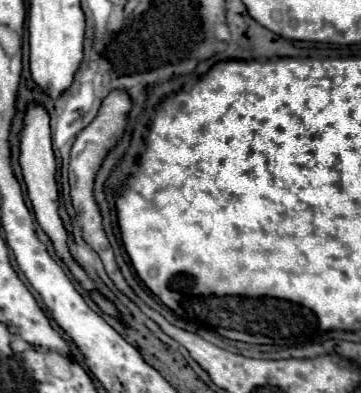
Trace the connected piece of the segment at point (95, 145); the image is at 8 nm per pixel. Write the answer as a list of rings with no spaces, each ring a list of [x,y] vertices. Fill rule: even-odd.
[[[115,90],[111,92],[105,100],[103,100],[103,106],[99,110],[99,116],[77,136],[73,148],[71,148],[71,158],[69,158],[69,186],[71,186],[71,202],[73,202],[73,208],[75,208],[75,216],[77,216],[77,222],[81,226],[81,236],[83,240],[99,254],[103,266],[105,266],[105,272],[107,276],[113,280],[113,284],[119,288],[119,292],[123,292],[125,296],[129,296],[131,300],[137,300],[135,294],[131,292],[131,288],[127,286],[127,282],[123,280],[117,264],[115,264],[115,258],[113,258],[113,250],[109,246],[109,240],[105,238],[105,232],[103,232],[103,226],[101,226],[101,214],[99,214],[99,208],[97,208],[97,202],[93,200],[93,180],[95,180],[95,174],[105,158],[105,154],[115,146],[115,142],[119,140],[123,128],[125,128],[125,118],[127,118],[127,112],[131,108],[131,100],[127,96],[127,92],[121,92],[121,90]]]

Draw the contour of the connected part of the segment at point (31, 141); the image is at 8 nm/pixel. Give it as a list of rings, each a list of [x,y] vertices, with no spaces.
[[[31,102],[27,104],[27,110],[25,110],[25,116],[23,116],[23,130],[19,132],[19,166],[21,166],[21,172],[23,172],[23,180],[25,180],[25,186],[27,186],[27,196],[33,204],[33,212],[35,212],[35,218],[37,222],[41,224],[41,228],[49,234],[49,238],[53,240],[55,244],[55,252],[57,256],[69,266],[69,270],[75,274],[75,278],[83,284],[85,290],[91,292],[93,300],[99,304],[99,308],[111,316],[117,316],[117,310],[115,306],[99,294],[99,290],[95,288],[95,284],[91,282],[91,278],[81,270],[81,266],[71,258],[69,254],[69,248],[67,248],[67,232],[63,228],[63,222],[59,218],[59,192],[57,192],[57,182],[55,182],[55,156],[53,156],[53,150],[51,150],[51,134],[49,134],[49,112],[37,104],[37,102]]]

